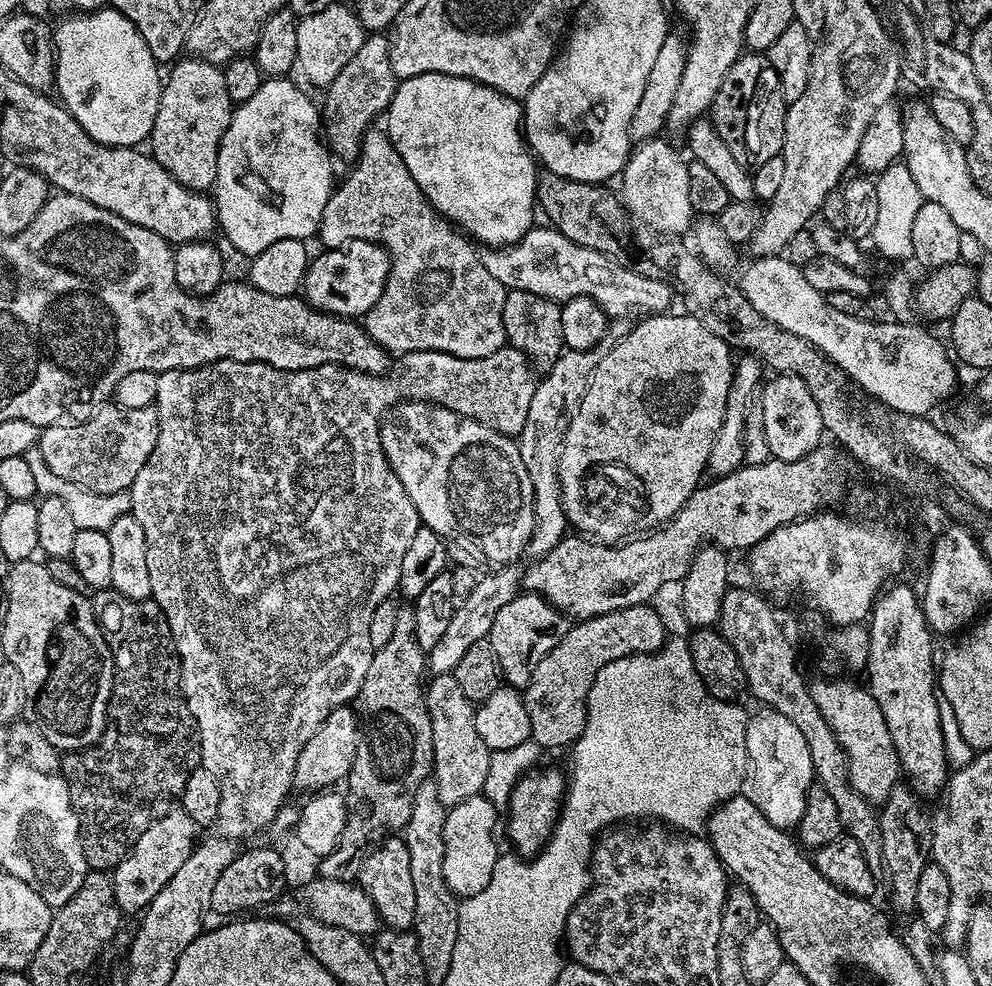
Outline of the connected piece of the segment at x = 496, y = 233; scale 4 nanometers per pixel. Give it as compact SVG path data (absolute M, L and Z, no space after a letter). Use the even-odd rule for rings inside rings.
M418 74L409 80L401 80L397 83L394 98L388 104L386 113L386 131L390 142L398 150L402 162L406 162L406 170L418 182L418 186L424 191L428 203L447 218L457 229L463 230L473 241L481 240L488 248L505 248L522 239L531 228L533 223L528 221L528 216L537 215L538 207L536 201L536 178L538 175L538 164L534 159L522 131L522 104L521 101L510 98L498 90L494 90L485 84L479 84L476 80L462 78L461 76L447 76L446 74Z

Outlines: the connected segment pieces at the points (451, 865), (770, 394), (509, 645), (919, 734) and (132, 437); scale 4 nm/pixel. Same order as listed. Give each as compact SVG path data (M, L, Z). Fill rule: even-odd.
M482 794L466 798L466 802L448 809L444 831L442 874L446 874L446 882L457 897L478 894L478 890L482 890L482 886L490 882L490 874L494 874L494 862L498 855L496 819L498 819L496 808L490 806L490 802Z
M776 374L767 381L768 392L761 391L758 403L762 406L764 428L767 430L768 451L777 460L797 460L814 451L824 432L819 404L811 397L806 382L798 376Z
M533 592L517 594L510 602L506 602L506 606L502 606L502 610L498 610L498 615L494 617L494 626L490 626L486 637L490 646L494 646L494 658L500 667L503 683L521 690L525 688L534 674L534 669L538 667L538 662L542 662L542 658L546 658L546 654L550 654L550 650L554 650L554 646L562 642L562 638L566 638L569 627L569 617L541 596L535 596Z
M895 584L872 606L867 625L867 683L882 710L882 718L886 718L886 726L890 730L890 738L894 738L894 750L907 783L921 797L939 797L948 783L950 767L943 746L942 722L939 721L941 697L938 695L938 672L934 662L932 666L934 633L924 617L917 589L915 592L904 584Z
M109 402L97 408L88 420L48 425L39 433L38 447L42 462L46 462L46 466L50 466L50 470L54 470L58 478L66 478L66 482L74 482L98 494L114 494L131 489L134 478L138 478L138 470L146 466L146 458L150 458L157 438L158 418L155 407L122 408Z

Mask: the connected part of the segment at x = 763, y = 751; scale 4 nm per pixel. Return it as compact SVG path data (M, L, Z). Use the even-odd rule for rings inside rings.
M764 706L749 715L746 728L747 773L741 795L754 803L772 825L795 829L805 813L814 781L813 759L806 738L784 714Z

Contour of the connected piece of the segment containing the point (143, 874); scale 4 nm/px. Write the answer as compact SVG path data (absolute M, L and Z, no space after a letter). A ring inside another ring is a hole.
M180 806L172 807L165 816L158 818L138 842L129 850L124 861L111 869L110 875L114 886L114 898L121 913L136 912L143 913L144 909L154 902L158 890L174 878L174 873L190 858L190 854L196 849L198 843L198 827L190 815L186 814Z

